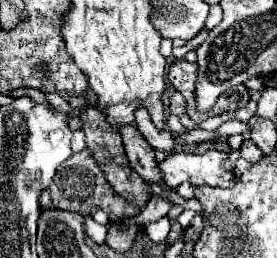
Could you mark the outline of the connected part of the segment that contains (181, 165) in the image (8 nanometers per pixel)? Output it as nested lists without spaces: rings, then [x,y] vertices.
[[[208,149],[206,153],[188,153],[174,151],[160,163],[160,171],[164,173],[168,187],[178,187],[182,183],[190,183],[194,187],[214,185],[214,187],[230,187],[238,181],[234,169],[224,169],[222,161],[228,159],[228,153],[218,149]]]

